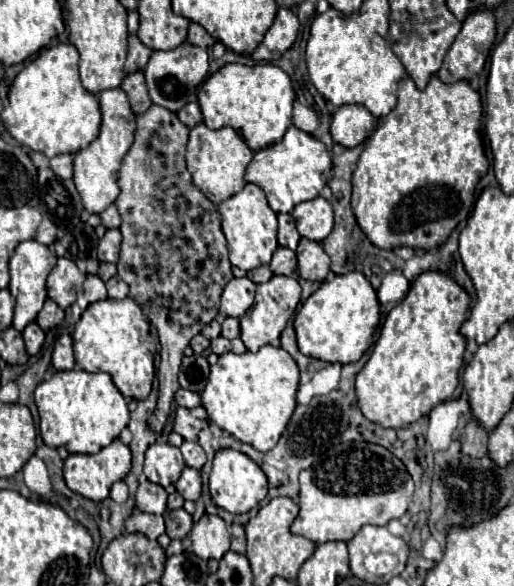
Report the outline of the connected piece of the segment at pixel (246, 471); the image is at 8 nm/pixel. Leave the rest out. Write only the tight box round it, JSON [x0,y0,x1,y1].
[210,449,268,513]

